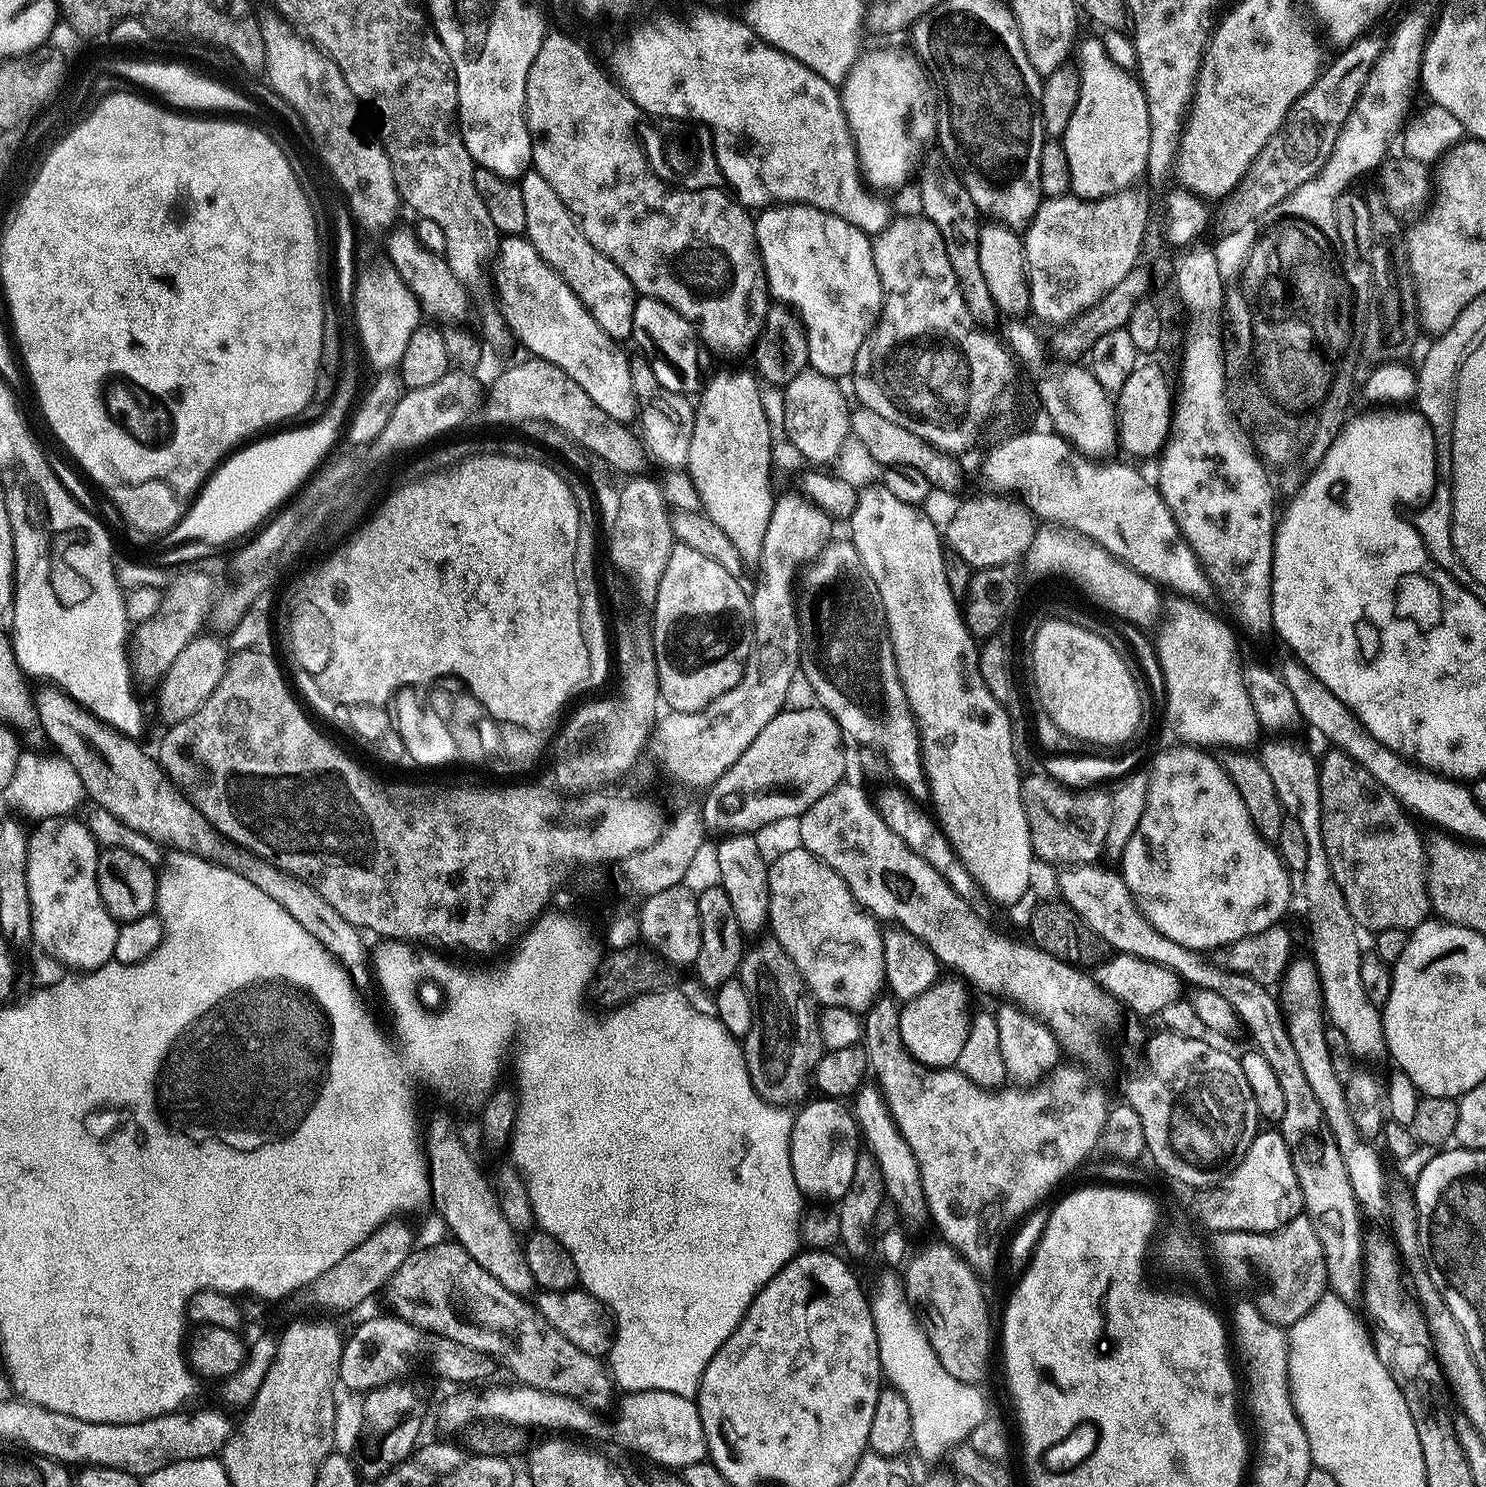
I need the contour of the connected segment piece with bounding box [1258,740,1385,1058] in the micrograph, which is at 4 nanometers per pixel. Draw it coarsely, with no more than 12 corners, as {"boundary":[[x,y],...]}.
{"boundary":[[1296,740],[1258,757],[1306,834],[1302,873],[1326,1020],[1353,1057],[1385,1051],[1358,925],[1326,858],[1320,770]]}

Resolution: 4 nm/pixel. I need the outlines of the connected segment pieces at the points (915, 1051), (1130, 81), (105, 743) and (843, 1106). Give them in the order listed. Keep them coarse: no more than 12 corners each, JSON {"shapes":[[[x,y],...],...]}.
{"shapes":[[[956,980],[900,1010],[900,1042],[917,1065],[948,1070],[969,1017]],[[1100,38],[1080,44],[1062,143],[1081,200],[1146,173],[1144,89]],[[64,692],[34,705],[93,805],[199,853],[206,821],[155,759]],[[847,1103],[795,1113],[788,1153],[798,1190],[838,1202],[862,1137]]]}

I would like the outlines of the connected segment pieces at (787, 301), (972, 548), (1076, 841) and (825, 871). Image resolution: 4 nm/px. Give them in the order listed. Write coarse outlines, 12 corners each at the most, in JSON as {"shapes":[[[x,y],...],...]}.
{"shapes":[[[808,204],[755,217],[767,295],[811,371],[847,377],[884,306],[869,233]],[[996,494],[958,505],[947,547],[972,570],[1012,566],[1038,531]],[[1021,779],[1037,861],[1096,864],[1112,797]],[[802,846],[768,866],[771,935],[821,1005],[867,1012],[884,932]]]}

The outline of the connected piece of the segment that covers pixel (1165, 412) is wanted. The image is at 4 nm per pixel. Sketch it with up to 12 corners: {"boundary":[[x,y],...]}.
{"boundary":[[1141,363],[1114,396],[1116,439],[1132,456],[1159,457],[1174,390]]}

